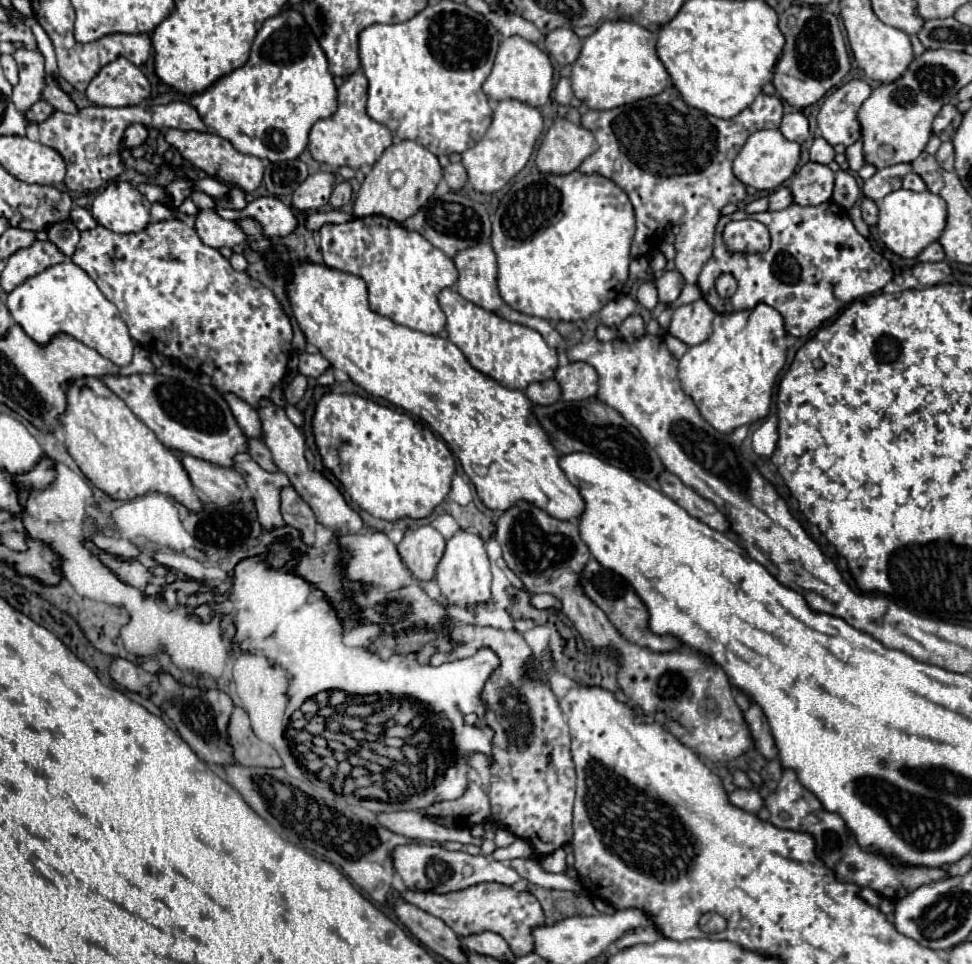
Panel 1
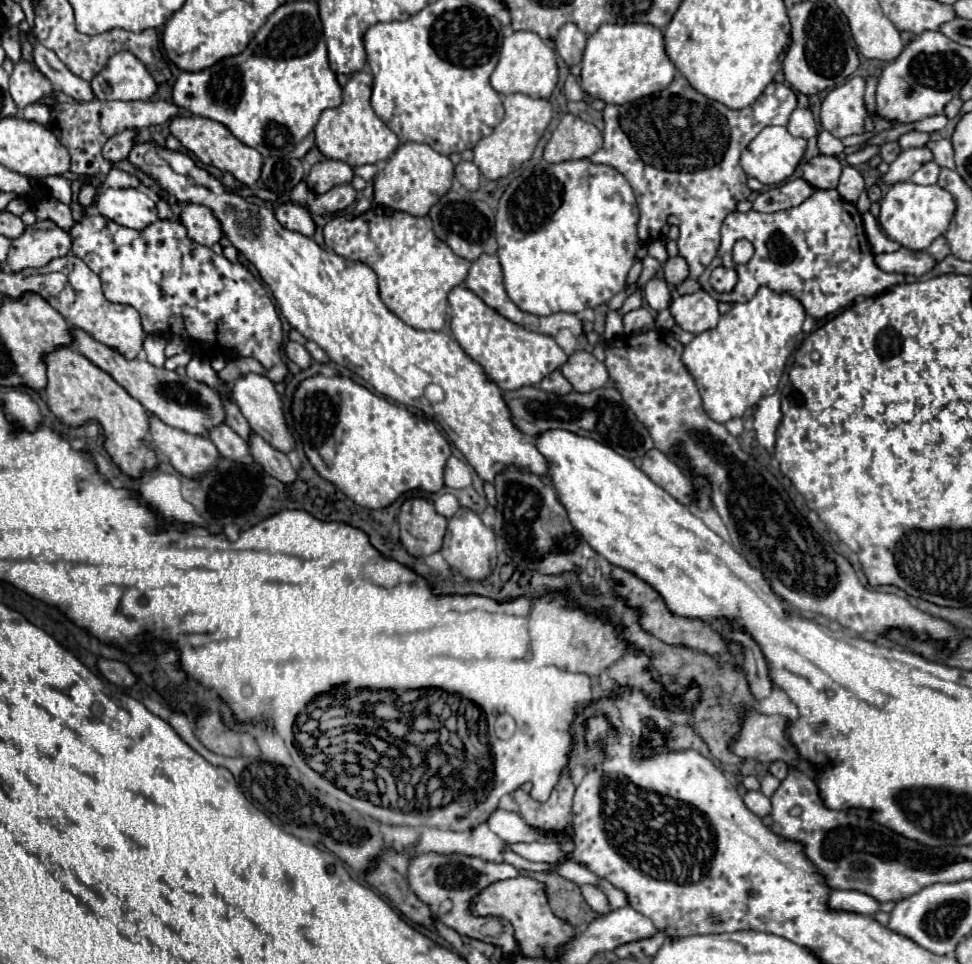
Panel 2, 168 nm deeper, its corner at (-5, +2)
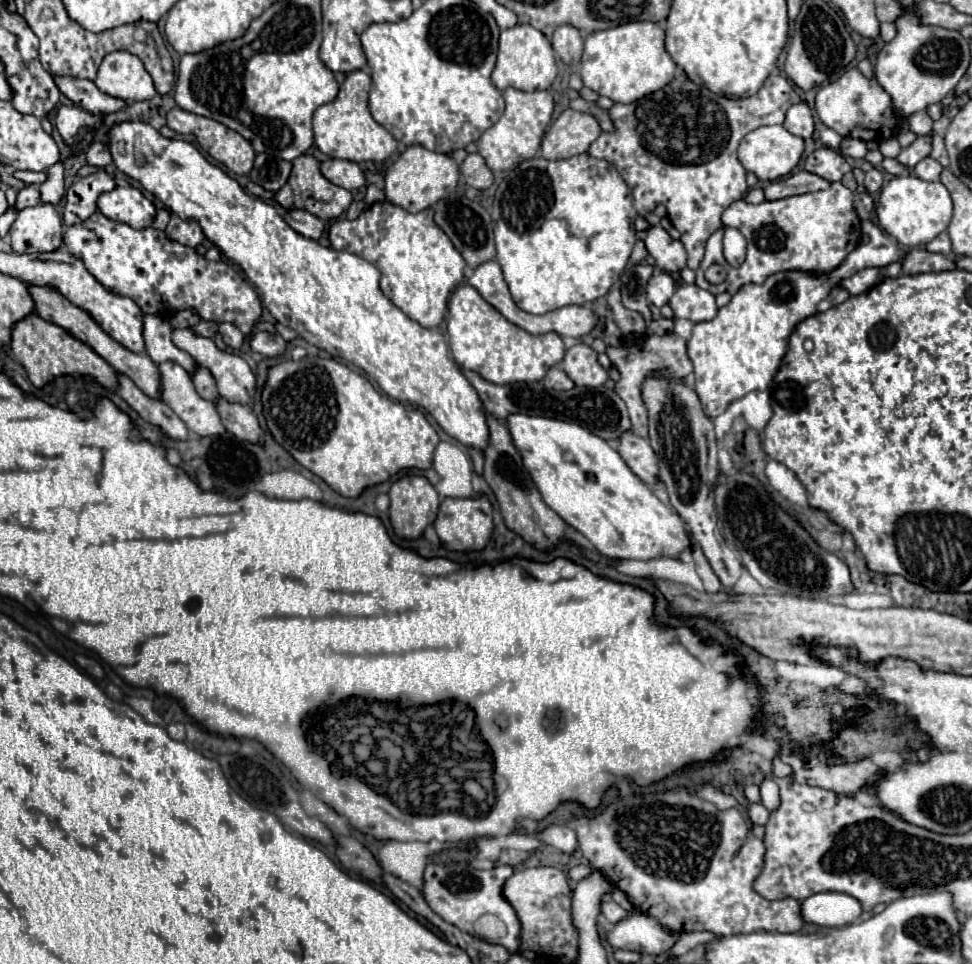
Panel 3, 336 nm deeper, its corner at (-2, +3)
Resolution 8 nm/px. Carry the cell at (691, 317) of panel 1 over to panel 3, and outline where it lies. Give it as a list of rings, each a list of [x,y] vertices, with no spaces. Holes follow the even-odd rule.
[[[681,284],[677,288],[677,292],[671,296],[669,306],[675,312],[675,318],[691,320],[693,324],[713,320],[717,316],[715,296],[707,290],[697,288],[695,284],[691,284],[691,286]]]

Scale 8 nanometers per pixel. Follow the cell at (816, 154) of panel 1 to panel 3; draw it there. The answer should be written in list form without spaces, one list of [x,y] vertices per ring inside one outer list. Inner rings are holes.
[[[825,128],[821,130],[821,142],[827,146],[827,148],[833,148],[833,150],[839,150],[839,144],[841,144],[841,136],[837,132],[833,132],[831,128]]]

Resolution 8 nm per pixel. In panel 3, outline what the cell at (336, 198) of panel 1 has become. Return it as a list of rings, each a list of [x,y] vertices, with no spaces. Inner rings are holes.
[[[303,154],[303,156],[293,160],[293,172],[291,172],[285,188],[281,188],[275,194],[275,202],[279,206],[283,206],[283,208],[305,208],[307,212],[311,212],[313,216],[317,216],[321,220],[333,220],[333,218],[341,216],[349,208],[351,200],[353,200],[353,196],[349,190],[335,186],[321,176],[319,162],[309,154]]]

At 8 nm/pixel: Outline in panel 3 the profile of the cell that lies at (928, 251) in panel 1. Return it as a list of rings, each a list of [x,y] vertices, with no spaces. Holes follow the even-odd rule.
[[[947,232],[939,234],[935,240],[931,240],[929,244],[925,244],[925,250],[927,250],[927,252],[941,252],[941,254],[951,256],[951,254],[953,254],[953,252],[951,252],[951,240],[949,240]]]

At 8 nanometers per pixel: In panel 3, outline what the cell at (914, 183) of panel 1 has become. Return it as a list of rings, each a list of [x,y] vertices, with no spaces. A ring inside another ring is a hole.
[[[925,158],[925,160],[921,160],[921,162],[913,168],[913,174],[915,174],[917,178],[921,178],[921,180],[931,180],[931,182],[935,182],[935,180],[939,180],[941,170],[943,170],[943,166],[941,166],[937,160]]]

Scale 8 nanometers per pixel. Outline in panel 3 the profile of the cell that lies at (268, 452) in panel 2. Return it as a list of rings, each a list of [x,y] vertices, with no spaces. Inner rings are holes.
[[[219,398],[217,412],[221,414],[221,420],[223,420],[227,432],[237,436],[237,440],[249,440],[251,444],[265,442],[265,432],[259,426],[259,420],[249,406],[231,404],[231,402]]]

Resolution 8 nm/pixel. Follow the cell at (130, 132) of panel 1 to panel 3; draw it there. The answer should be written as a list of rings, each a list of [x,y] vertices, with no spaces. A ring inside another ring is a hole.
[[[101,142],[91,144],[91,148],[89,148],[89,152],[85,156],[87,156],[87,162],[89,164],[99,166],[99,168],[105,168],[107,164],[113,162],[113,156],[109,152],[109,146],[107,144],[101,144]]]

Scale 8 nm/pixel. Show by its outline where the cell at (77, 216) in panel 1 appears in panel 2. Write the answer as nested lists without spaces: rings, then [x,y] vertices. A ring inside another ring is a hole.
[[[54,175],[54,177],[44,177],[40,181],[56,199],[60,199],[62,203],[70,203],[72,199],[72,191],[70,191],[70,183],[62,177],[62,175]]]

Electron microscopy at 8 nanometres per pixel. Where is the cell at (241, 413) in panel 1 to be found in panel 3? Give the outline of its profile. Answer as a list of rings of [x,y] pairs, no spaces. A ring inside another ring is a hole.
[[[145,316],[145,320],[143,320],[143,338],[145,338],[145,352],[155,364],[175,360],[177,364],[181,364],[189,372],[189,376],[193,376],[195,370],[199,368],[199,364],[193,360],[193,356],[189,356],[187,352],[173,346],[171,326],[169,326],[167,318],[163,318],[163,316]]]

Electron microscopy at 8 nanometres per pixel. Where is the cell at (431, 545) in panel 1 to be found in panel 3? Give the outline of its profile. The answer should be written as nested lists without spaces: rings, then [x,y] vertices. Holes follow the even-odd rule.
[[[405,476],[397,480],[391,490],[391,526],[403,540],[417,540],[423,530],[437,518],[441,498],[423,476]]]

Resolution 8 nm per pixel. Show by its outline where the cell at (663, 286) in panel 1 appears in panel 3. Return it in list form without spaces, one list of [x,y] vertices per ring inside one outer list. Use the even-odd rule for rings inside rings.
[[[651,226],[645,238],[647,252],[665,272],[681,272],[687,266],[687,254],[679,240],[673,240],[661,226]]]

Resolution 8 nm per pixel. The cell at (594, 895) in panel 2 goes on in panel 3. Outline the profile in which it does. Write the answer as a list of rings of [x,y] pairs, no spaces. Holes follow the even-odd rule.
[[[601,902],[601,914],[603,914],[609,922],[619,922],[627,912],[625,912],[621,906],[617,906],[615,902]]]

